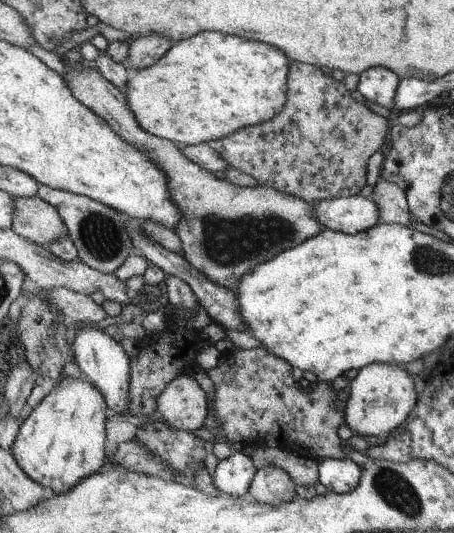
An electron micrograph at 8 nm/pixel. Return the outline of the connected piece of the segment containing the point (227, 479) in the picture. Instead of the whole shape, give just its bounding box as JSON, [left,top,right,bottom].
[212,451,256,497]

